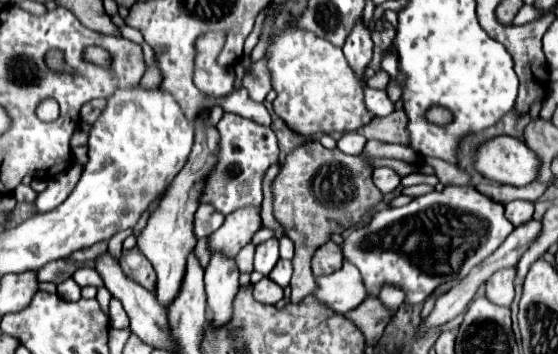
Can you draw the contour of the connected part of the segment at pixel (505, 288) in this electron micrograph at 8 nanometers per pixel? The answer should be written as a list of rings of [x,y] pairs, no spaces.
[[[514,266],[496,270],[486,280],[486,298],[492,302],[498,302],[500,306],[510,306],[514,298],[514,274],[516,274]]]

